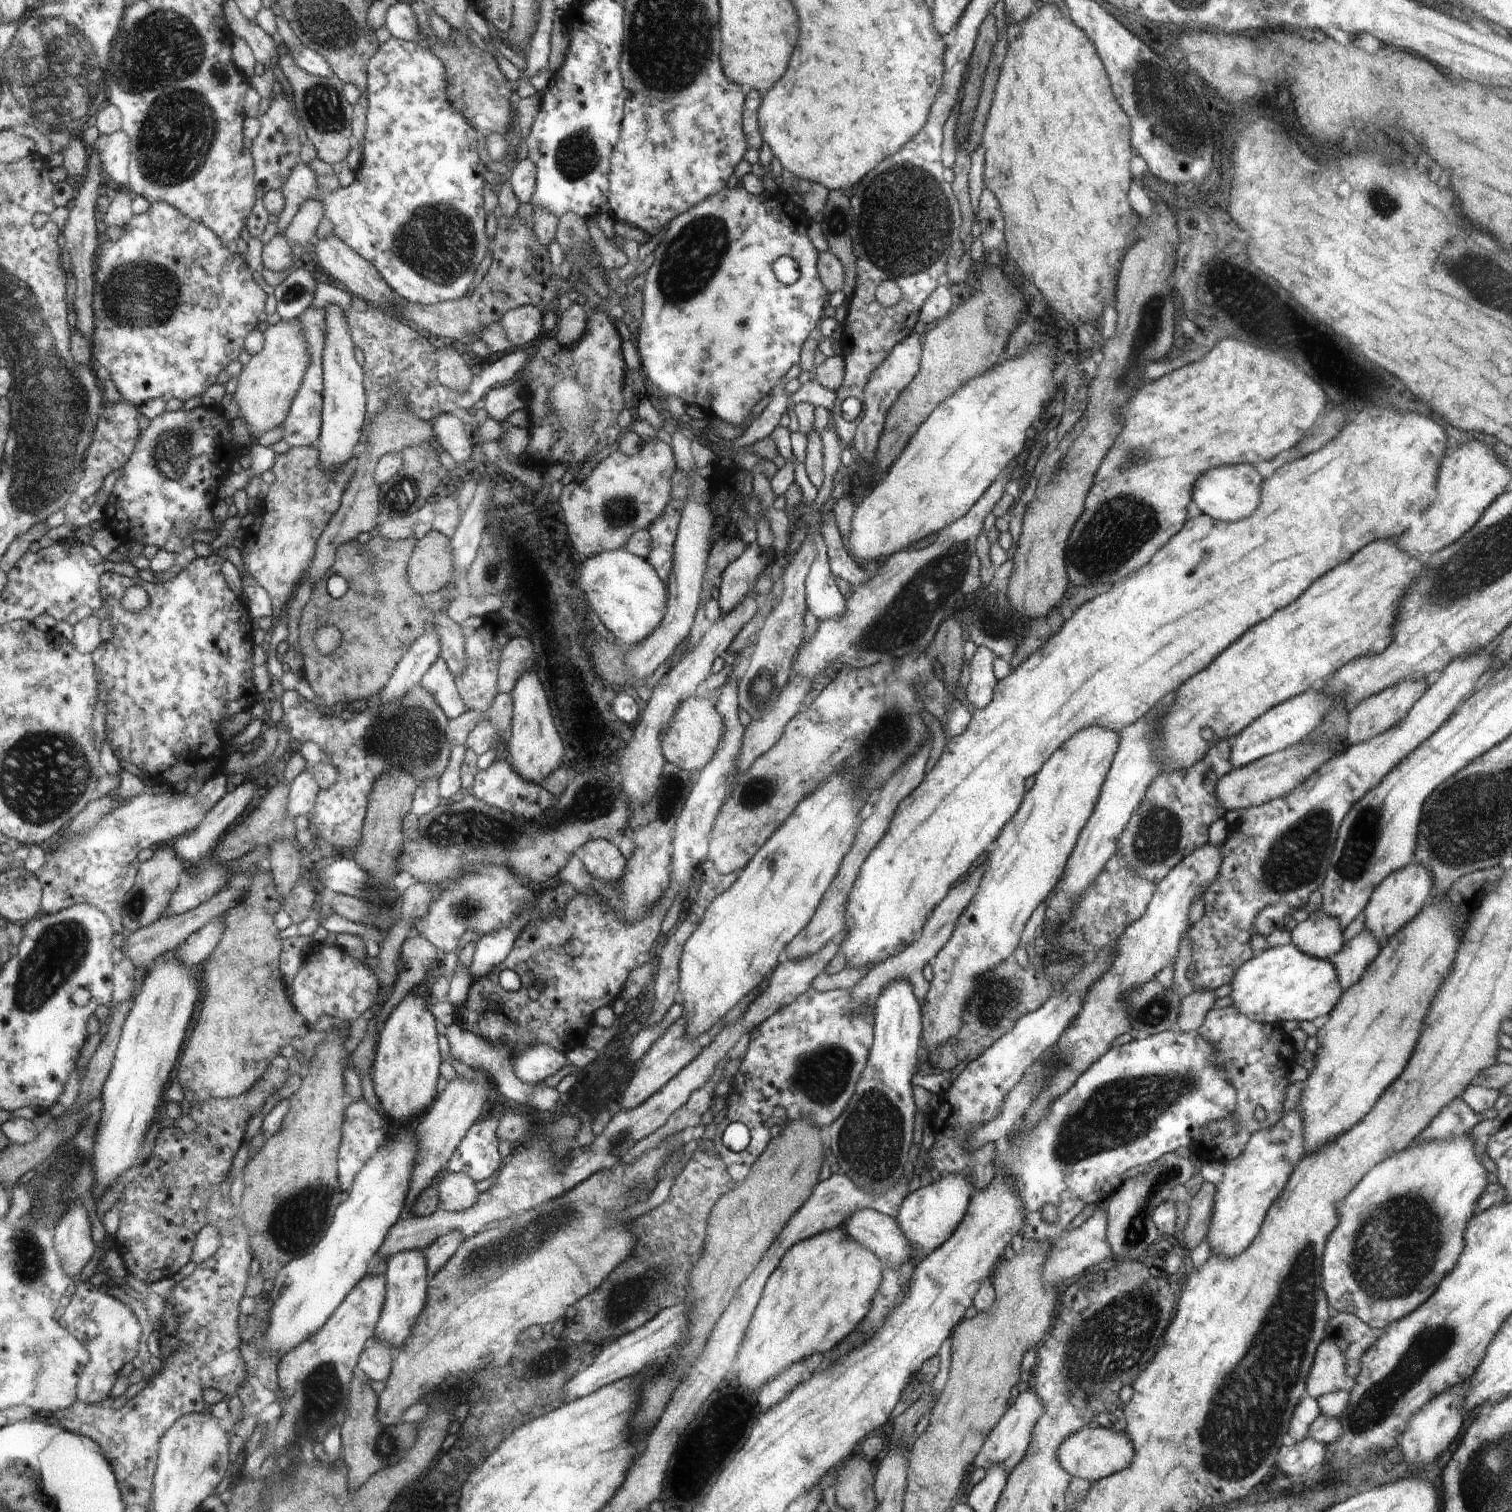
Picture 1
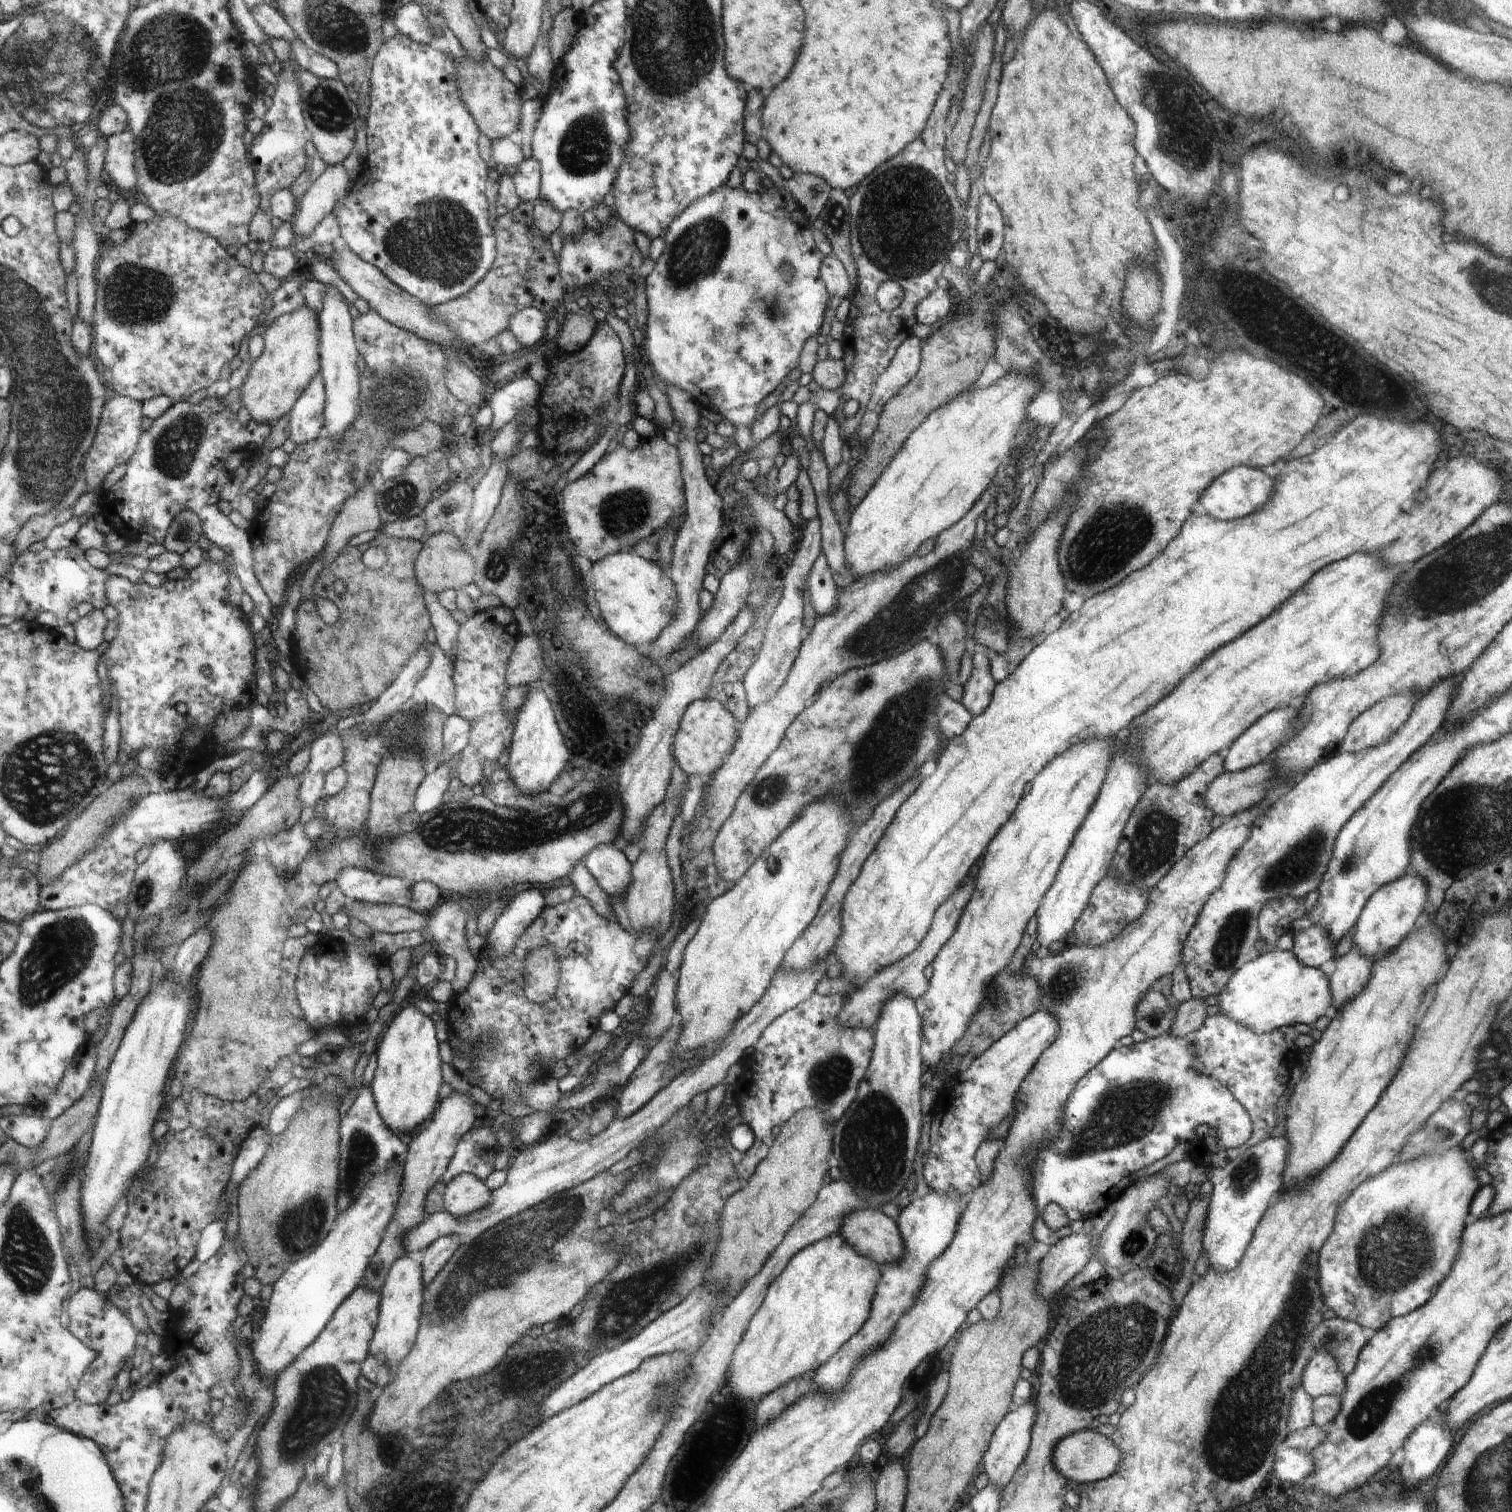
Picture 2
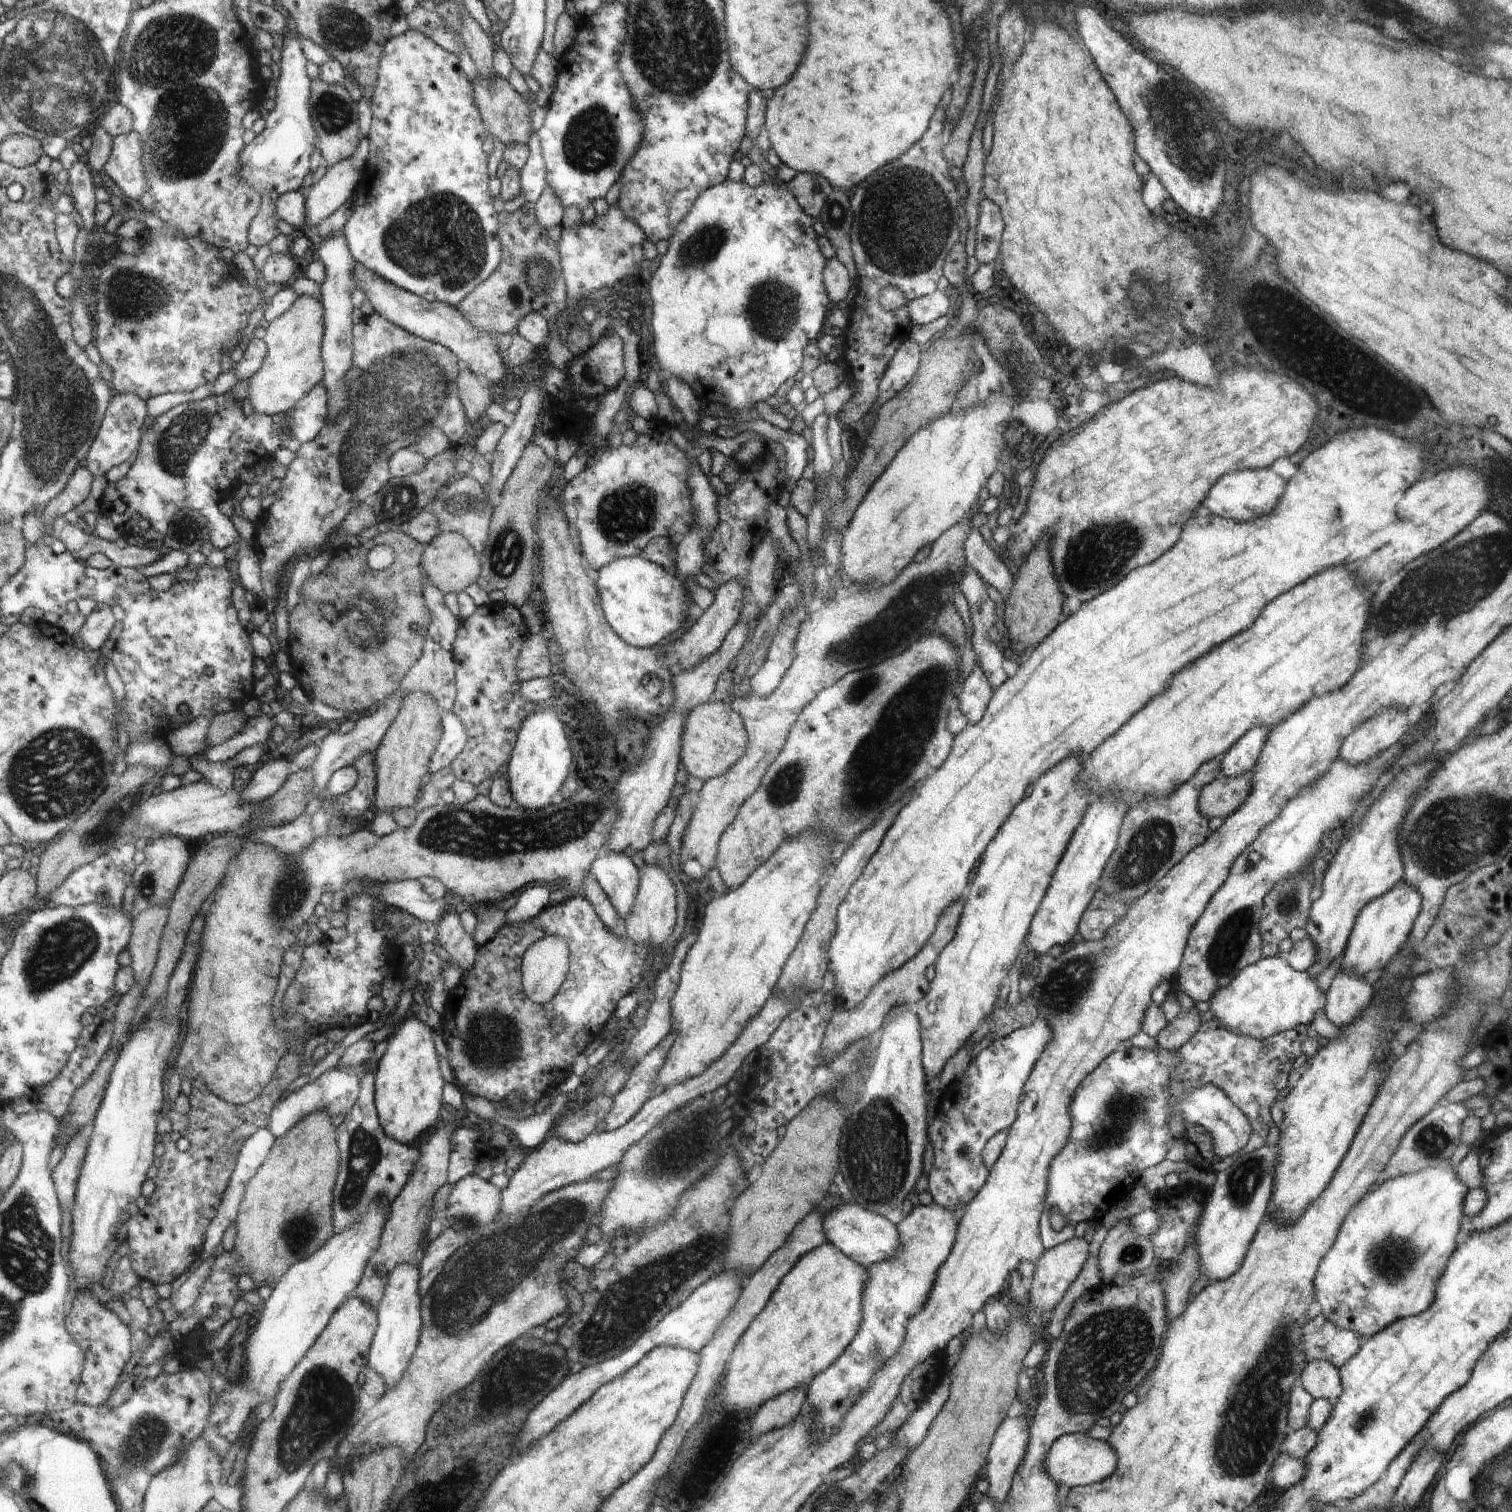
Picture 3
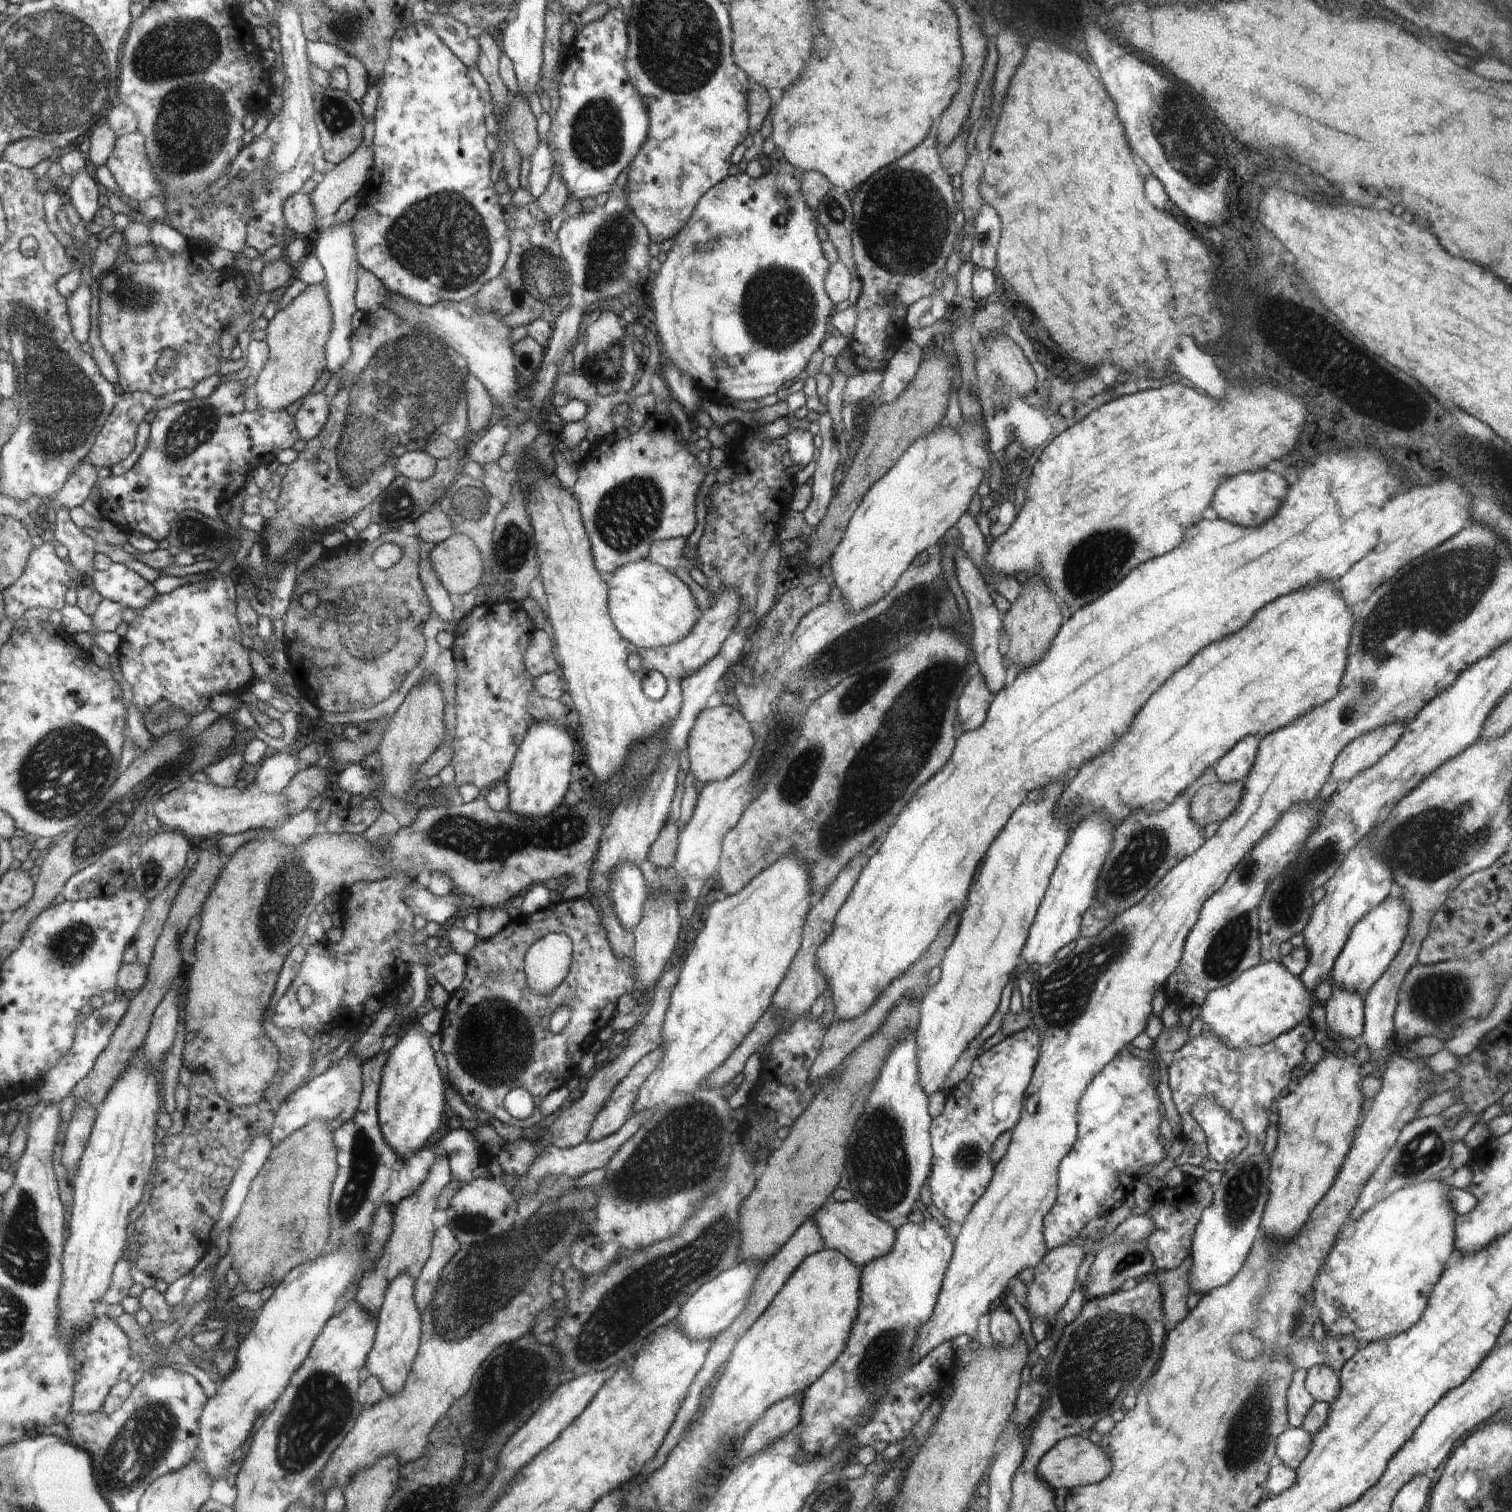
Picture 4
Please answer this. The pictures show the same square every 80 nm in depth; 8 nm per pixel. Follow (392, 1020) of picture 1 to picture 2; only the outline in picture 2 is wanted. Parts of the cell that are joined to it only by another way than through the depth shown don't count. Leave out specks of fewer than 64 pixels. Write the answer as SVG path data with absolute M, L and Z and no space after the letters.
M409 1005L406 1008L400 1007L381 1031L382 1037L376 1045L379 1048L377 1068L371 1081L373 1097L389 1130L395 1135L408 1134L416 1126L420 1126L426 1118L430 1118L430 1114L436 1110L438 1104L438 1090L442 1086L442 1074L440 1074L442 1064L438 1056L438 1040L436 1040L434 1024L429 1016L414 1005Z

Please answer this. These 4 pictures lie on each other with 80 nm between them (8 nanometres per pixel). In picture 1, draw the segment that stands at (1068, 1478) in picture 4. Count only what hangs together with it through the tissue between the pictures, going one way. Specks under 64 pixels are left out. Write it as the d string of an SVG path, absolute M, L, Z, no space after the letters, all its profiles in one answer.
M1098 1425L1080 1429L1071 1435L1058 1450L1058 1458L1062 1468L1066 1469L1073 1478L1078 1477L1090 1482L1100 1481L1125 1469L1132 1464L1133 1454L1132 1442L1128 1440L1128 1436Z

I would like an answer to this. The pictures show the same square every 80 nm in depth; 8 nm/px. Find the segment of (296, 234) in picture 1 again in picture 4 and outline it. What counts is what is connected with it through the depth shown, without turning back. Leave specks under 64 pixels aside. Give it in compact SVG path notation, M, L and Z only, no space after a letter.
M360 145L348 158L328 171L320 184L308 194L315 208L315 220L335 214L340 204L357 196L373 173L372 146Z

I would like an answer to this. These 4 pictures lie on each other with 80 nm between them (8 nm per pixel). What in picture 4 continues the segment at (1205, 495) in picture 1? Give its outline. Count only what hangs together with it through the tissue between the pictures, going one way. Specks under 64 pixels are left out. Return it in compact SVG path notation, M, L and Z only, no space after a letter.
M1267 469L1256 472L1245 472L1224 481L1214 493L1212 508L1220 519L1238 526L1260 526L1264 520L1272 518L1282 502L1288 496L1288 484L1280 473L1273 473Z

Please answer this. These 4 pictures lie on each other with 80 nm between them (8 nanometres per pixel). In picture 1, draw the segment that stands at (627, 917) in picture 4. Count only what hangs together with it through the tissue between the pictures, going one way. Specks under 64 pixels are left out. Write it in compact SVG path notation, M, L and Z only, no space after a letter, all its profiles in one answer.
M606 839L588 841L577 850L576 856L593 878L605 880L608 888L625 873L627 858L613 842Z

